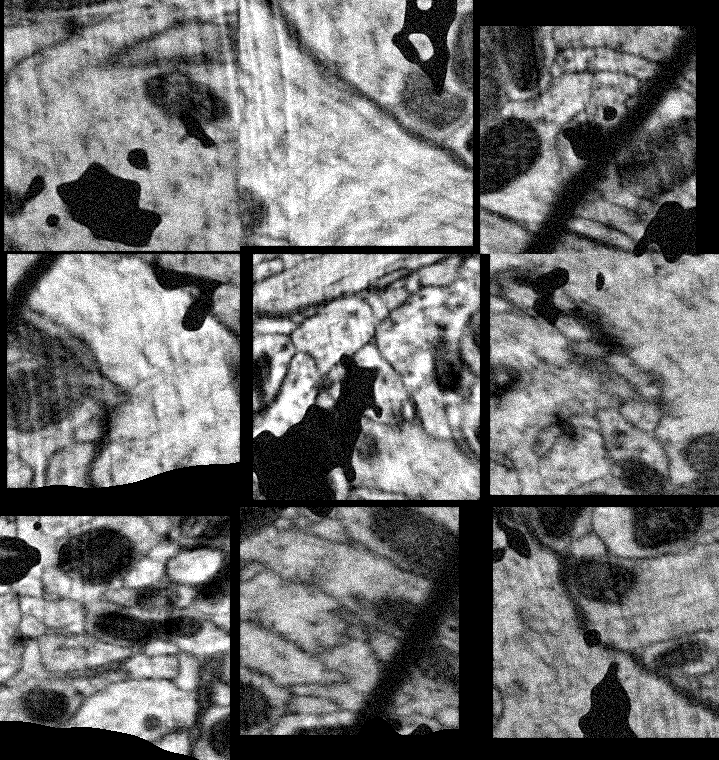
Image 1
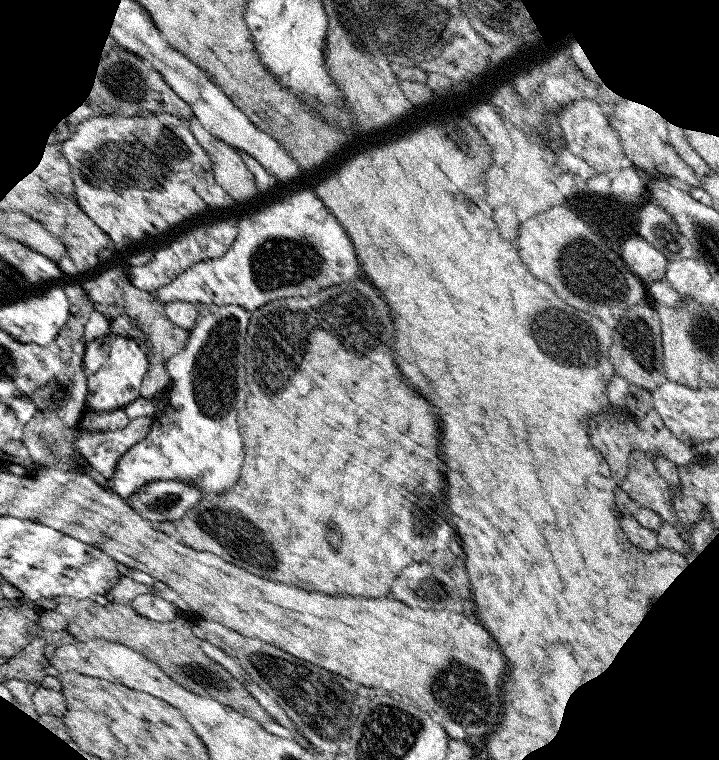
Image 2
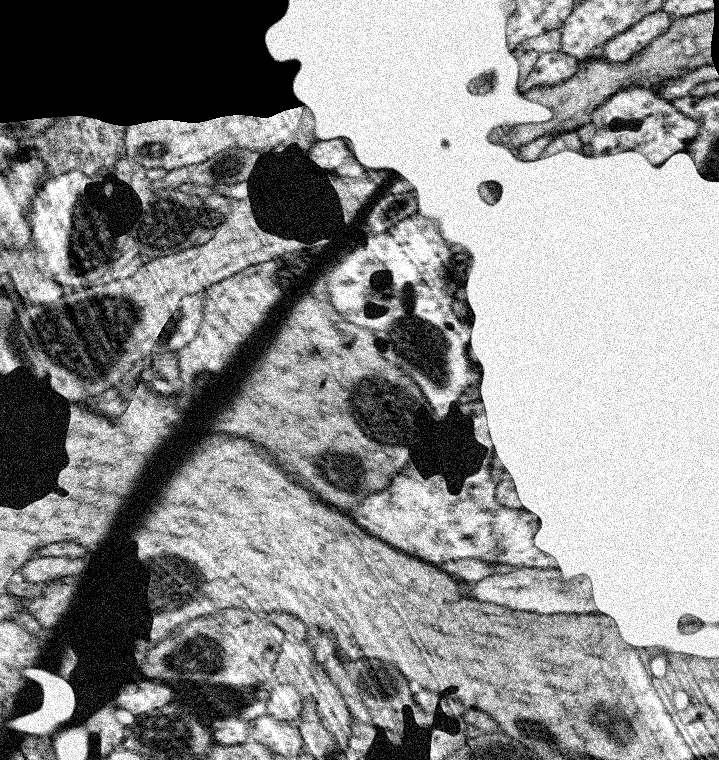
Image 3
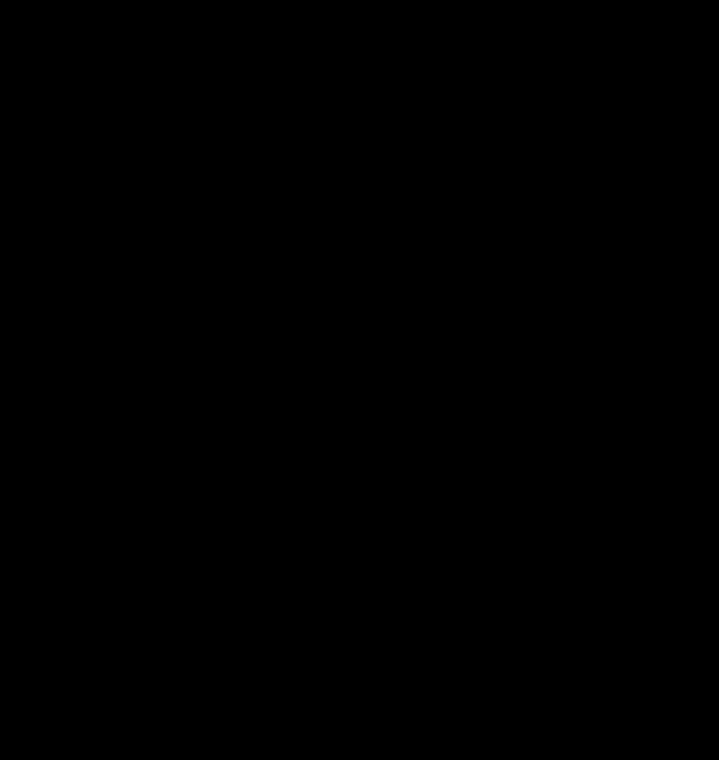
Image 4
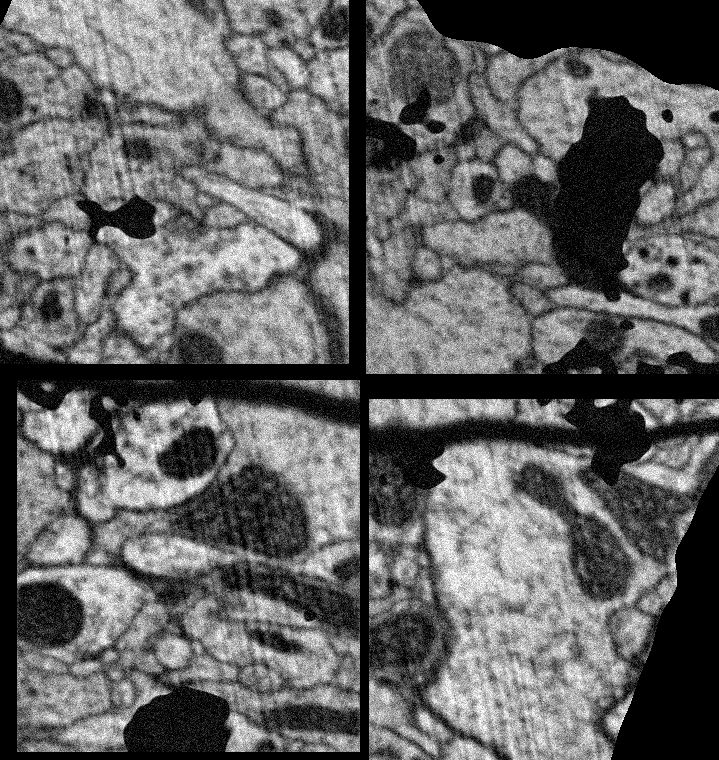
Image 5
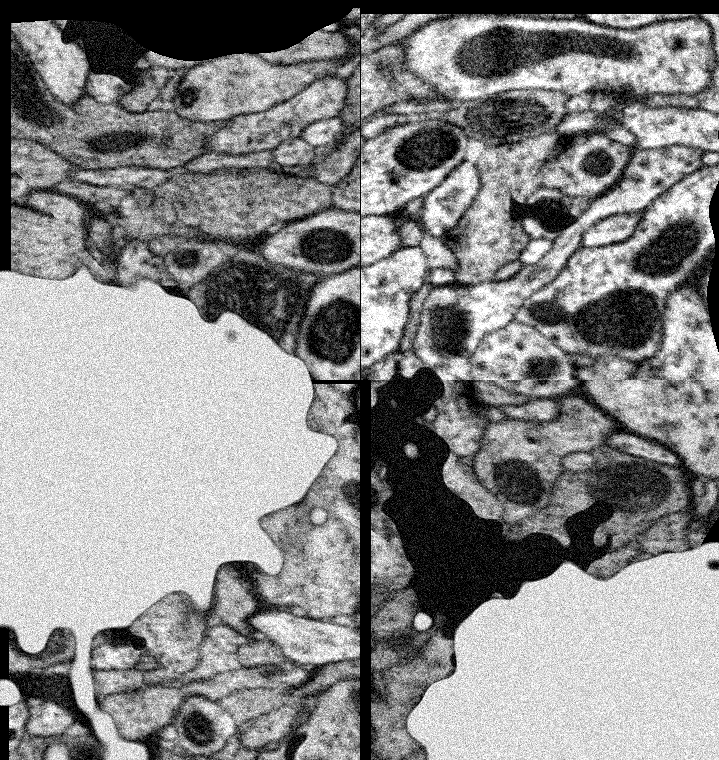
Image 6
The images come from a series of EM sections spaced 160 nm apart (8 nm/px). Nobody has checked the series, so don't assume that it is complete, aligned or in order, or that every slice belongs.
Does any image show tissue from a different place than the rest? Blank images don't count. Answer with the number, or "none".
none

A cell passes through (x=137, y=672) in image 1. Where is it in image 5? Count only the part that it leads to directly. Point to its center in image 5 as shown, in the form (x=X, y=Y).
(x=500, y=118)

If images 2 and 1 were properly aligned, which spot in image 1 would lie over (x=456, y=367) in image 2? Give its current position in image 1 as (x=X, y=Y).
(x=323, y=120)

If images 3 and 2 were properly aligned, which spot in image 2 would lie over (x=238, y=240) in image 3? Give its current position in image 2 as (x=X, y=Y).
(x=304, y=610)

